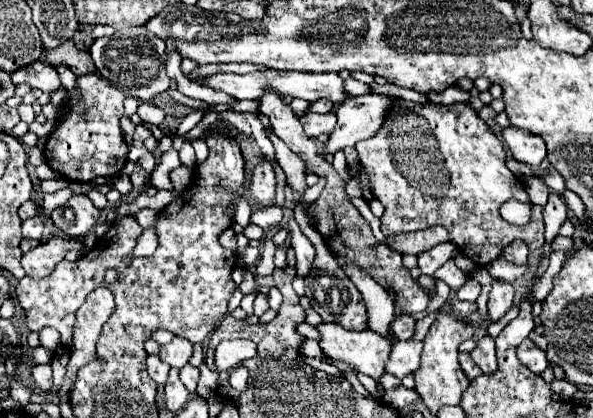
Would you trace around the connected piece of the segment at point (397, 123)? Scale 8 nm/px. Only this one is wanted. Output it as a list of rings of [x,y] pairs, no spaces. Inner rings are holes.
[[[402,98],[395,99],[395,107],[391,107],[389,115],[387,115],[387,123],[383,123],[383,129],[379,129],[379,135],[375,135],[373,139],[367,139],[363,143],[357,143],[355,149],[359,153],[359,161],[361,165],[365,167],[367,175],[369,175],[369,181],[371,181],[371,189],[373,189],[373,195],[383,203],[385,207],[385,213],[381,217],[381,231],[385,237],[395,237],[395,235],[403,235],[403,233],[415,233],[415,231],[423,231],[423,229],[429,229],[429,227],[435,227],[435,225],[441,225],[449,231],[449,237],[451,237],[451,243],[455,243],[475,265],[479,267],[485,267],[489,265],[493,259],[497,259],[503,249],[513,241],[513,239],[523,239],[529,247],[529,251],[537,251],[543,247],[545,243],[545,223],[543,223],[543,207],[541,205],[533,205],[527,197],[527,191],[523,187],[523,183],[519,183],[519,179],[507,169],[505,165],[505,149],[503,149],[503,143],[497,139],[497,135],[487,127],[485,121],[481,121],[477,117],[477,111],[473,111],[467,103],[453,103],[453,105],[437,105],[435,103],[429,103],[429,105],[419,105],[419,103],[408,102]],[[509,199],[517,199],[517,201],[523,201],[523,203],[531,203],[531,221],[527,225],[511,225],[507,223],[501,213],[499,213],[499,207],[509,201]]]

